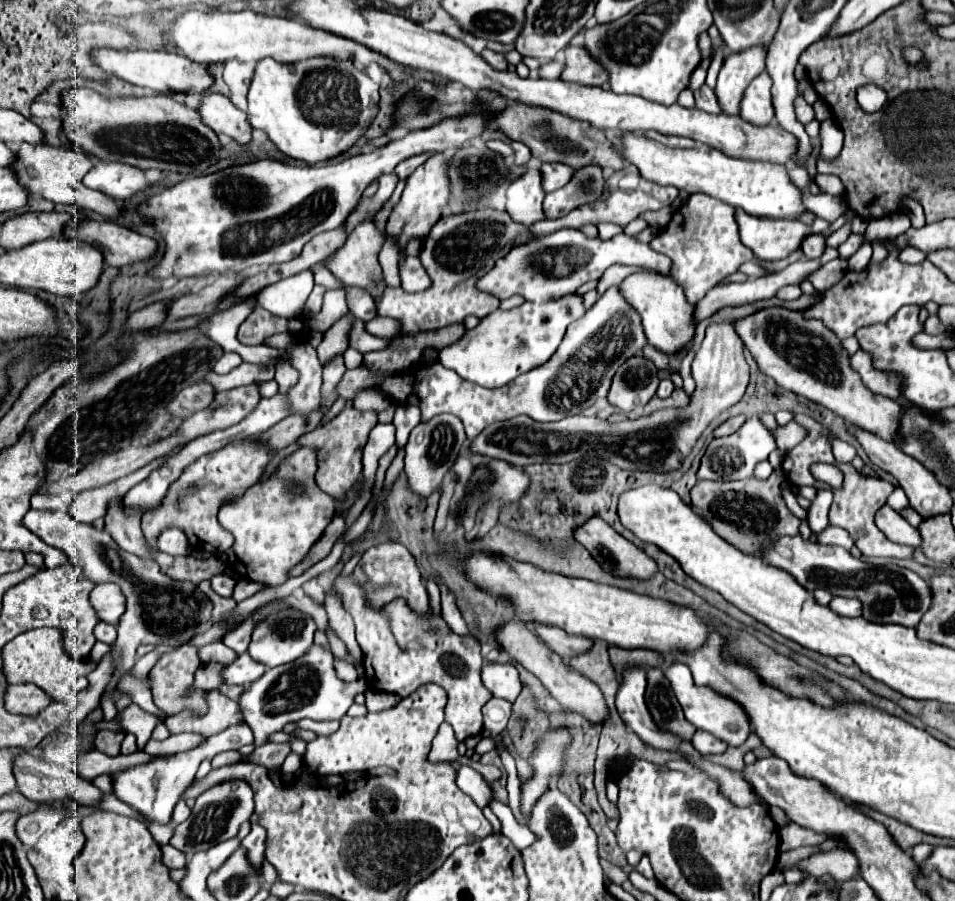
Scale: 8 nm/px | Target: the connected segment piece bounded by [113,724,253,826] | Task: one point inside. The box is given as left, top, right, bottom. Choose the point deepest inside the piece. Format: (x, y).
(153, 789)

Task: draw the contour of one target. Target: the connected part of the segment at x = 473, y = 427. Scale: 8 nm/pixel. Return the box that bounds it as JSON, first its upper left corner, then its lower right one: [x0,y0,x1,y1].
[335,286,647,440]

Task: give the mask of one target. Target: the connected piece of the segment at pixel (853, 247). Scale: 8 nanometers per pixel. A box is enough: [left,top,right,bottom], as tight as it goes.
[839,234,863,258]

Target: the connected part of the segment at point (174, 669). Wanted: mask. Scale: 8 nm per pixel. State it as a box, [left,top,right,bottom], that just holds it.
[149,644,207,716]

